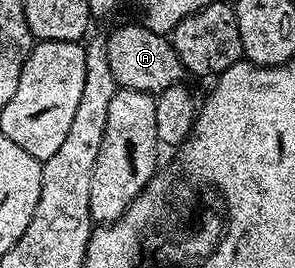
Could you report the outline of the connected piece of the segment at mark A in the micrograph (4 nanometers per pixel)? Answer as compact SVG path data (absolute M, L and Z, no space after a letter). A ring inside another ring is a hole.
M140 22L125 23L110 33L104 40L107 49L107 65L111 65L111 77L115 77L118 88L156 93L176 87L182 82L183 68L172 42L166 36L142 27Z

